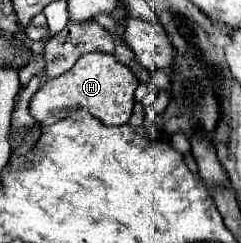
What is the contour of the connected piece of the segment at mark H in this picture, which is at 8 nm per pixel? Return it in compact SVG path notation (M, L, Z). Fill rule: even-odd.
M88 53L80 57L72 69L56 79L46 81L30 99L30 113L42 125L52 125L60 119L60 113L72 113L76 109L88 109L94 117L106 125L128 123L134 107L134 91L140 85L136 75L108 53Z

